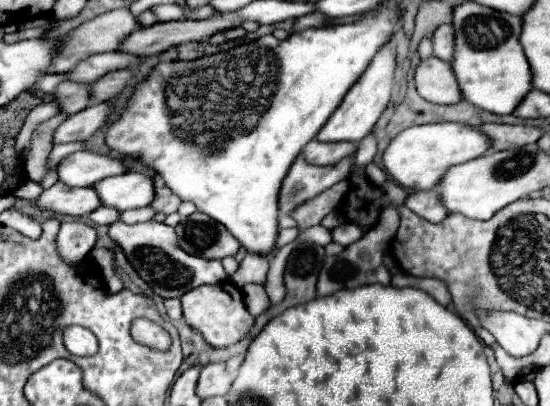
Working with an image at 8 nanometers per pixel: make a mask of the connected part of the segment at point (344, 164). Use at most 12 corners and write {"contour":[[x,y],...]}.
{"contour":[[298,154],[278,194],[280,212],[350,176],[352,158],[306,164]]}

